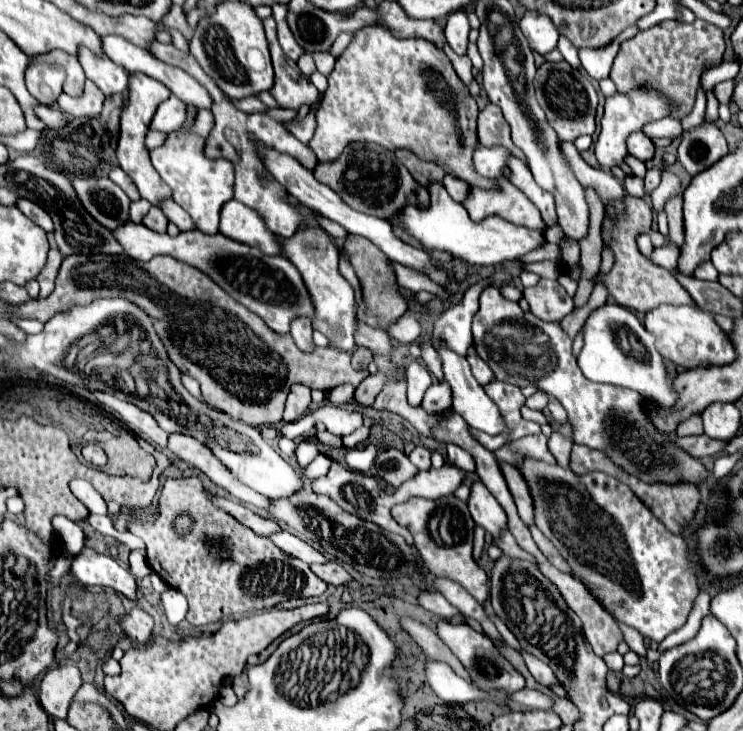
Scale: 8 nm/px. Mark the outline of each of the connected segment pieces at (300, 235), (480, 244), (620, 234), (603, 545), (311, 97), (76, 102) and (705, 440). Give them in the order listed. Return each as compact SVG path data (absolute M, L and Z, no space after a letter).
M307 226L307 228L297 230L291 238L277 236L277 242L281 244L281 254L301 272L305 288L313 300L313 308L315 308L313 328L319 330L323 336L327 336L327 340L333 348L339 348L343 352L353 350L355 348L353 332L357 326L353 288L337 272L339 250L335 246L335 242L331 240L331 236L327 232L323 232L321 226Z
M437 182L433 184L433 200L427 208L407 204L393 216L393 220L389 220L389 224L395 228L403 228L423 248L449 252L453 260L463 260L473 266L491 266L507 260L515 262L519 256L537 248L543 242L543 232L515 226L499 216L487 216L483 222L469 220L465 206L449 198L447 190Z
M625 194L613 206L615 206L615 216L605 214L601 236L603 236L603 244L615 254L615 264L609 270L609 274L597 272L593 284L595 286L603 284L617 304L635 312L649 312L661 304L693 304L685 288L677 284L673 272L669 272L663 266L657 266L649 256L643 256L637 248L637 238L641 234L647 234L653 224L653 210L649 208L649 204L643 198L633 198Z
M521 460L517 468L529 480L535 500L535 524L555 544L563 558L571 564L573 574L587 582L597 594L601 604L621 620L637 628L645 638L661 642L667 634L679 630L693 608L699 594L697 578L691 568L687 542L683 536L671 534L647 508L633 496L633 490L621 484L617 478L591 472L577 476L561 466L551 466L537 460Z
M271 18L263 20L271 58L273 58L273 68L275 68L275 84L269 90L271 96L277 100L279 108L289 108L299 112L303 106L311 112L313 104L319 100L319 90L311 84L307 76L301 74L297 64L281 52L281 46L277 44L277 24Z
M87 80L85 82L85 92L81 94L81 98L73 98L73 96L67 96L65 92L59 96L57 104L63 112L71 114L71 116L87 116L87 118L93 118L101 112L101 106L103 106L103 92L91 82Z
M705 434L701 436L685 436L685 438L675 438L673 444L677 444L681 450L689 452L693 458L705 458L705 456L715 456L715 454L721 454L723 452L723 446L725 442L721 440L713 440Z

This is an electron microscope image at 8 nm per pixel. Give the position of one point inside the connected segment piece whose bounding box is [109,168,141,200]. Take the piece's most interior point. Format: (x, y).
(117, 175)

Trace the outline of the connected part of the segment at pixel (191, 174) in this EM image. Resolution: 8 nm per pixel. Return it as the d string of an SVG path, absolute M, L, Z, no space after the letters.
M187 108L189 118L183 124L181 130L171 132L167 142L159 148L151 150L151 162L155 170L161 174L161 178L169 184L173 190L173 200L193 218L195 228L201 232L217 232L217 220L219 220L219 210L225 202L233 198L233 166L229 160L209 160L203 154L203 144L205 140L189 134L187 126L193 120L195 108Z

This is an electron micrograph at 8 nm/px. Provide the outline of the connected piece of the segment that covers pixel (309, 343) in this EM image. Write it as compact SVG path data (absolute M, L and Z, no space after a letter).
M297 318L291 324L291 336L295 340L295 344L303 350L303 352L311 352L313 350L313 338L311 338L311 320L309 318Z

